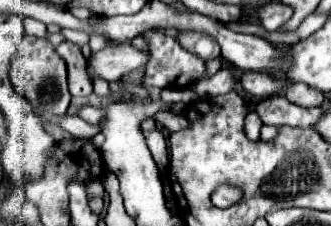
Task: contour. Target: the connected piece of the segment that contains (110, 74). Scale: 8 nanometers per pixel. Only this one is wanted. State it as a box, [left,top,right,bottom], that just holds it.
[87,43,149,81]

